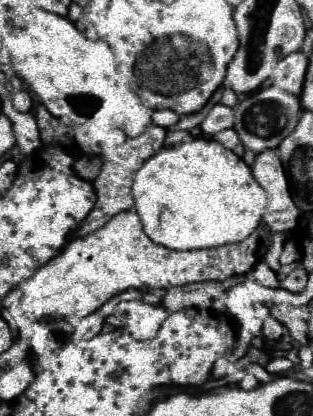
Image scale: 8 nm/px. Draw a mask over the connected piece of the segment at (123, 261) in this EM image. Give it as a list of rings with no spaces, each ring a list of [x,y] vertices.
[[[125,210],[113,216],[97,232],[65,242],[49,262],[37,268],[33,276],[25,278],[21,282],[21,306],[35,318],[43,314],[83,318],[125,290],[187,286],[205,280],[225,280],[233,274],[249,274],[265,258],[269,246],[267,228],[259,226],[249,238],[237,244],[177,252],[149,240],[141,228],[137,212]]]

